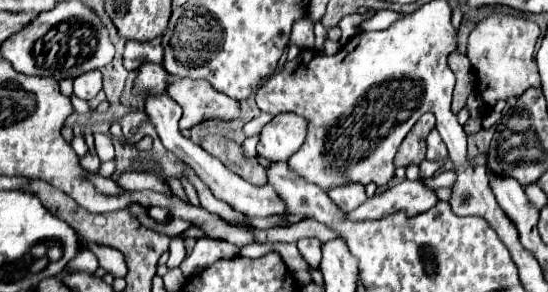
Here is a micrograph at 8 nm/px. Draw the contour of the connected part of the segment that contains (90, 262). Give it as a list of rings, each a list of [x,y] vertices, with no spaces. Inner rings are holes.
[[[81,247],[79,253],[67,263],[67,269],[65,269],[65,271],[67,271],[67,273],[69,273],[69,271],[87,271],[87,273],[93,273],[97,267],[99,267],[99,265],[97,265],[97,255],[93,255],[91,249]]]

